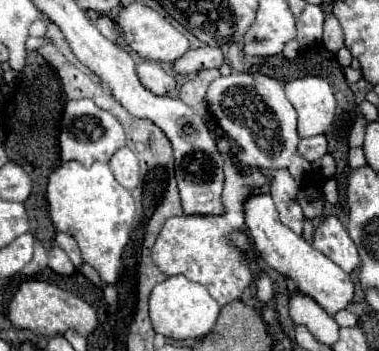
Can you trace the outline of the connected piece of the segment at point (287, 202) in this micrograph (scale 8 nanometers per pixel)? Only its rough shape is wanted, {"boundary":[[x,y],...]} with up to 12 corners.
{"boundary":[[287,170],[271,174],[271,198],[279,220],[303,234],[299,184]]}

